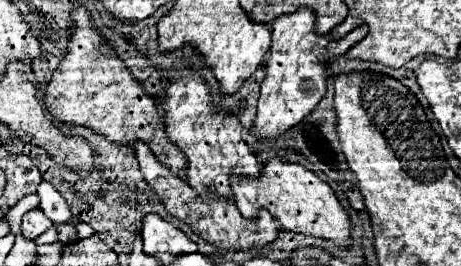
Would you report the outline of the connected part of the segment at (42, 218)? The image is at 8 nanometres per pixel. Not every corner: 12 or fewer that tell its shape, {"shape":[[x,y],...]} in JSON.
{"shape":[[37,208],[23,216],[21,234],[35,240],[51,228],[51,220]]}

